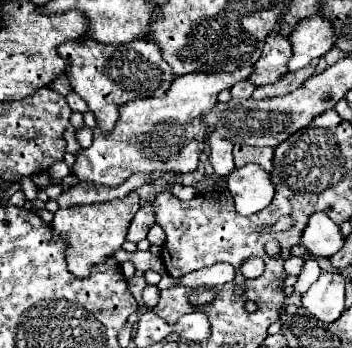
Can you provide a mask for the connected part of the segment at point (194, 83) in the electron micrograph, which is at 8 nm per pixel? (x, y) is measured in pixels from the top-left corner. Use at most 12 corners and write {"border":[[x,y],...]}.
{"border":[[177,76],[165,96],[121,106],[109,136],[71,172],[119,186],[139,172],[193,172],[205,150],[203,114],[247,80]]}

